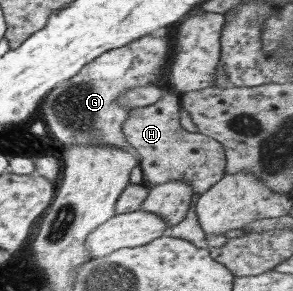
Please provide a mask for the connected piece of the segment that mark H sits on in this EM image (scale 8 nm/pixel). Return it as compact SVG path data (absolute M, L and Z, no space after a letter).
M168 93L160 101L146 107L134 108L123 123L127 142L136 149L140 167L143 169L143 185L153 187L158 183L178 179L193 185L196 200L225 174L224 146L212 137L192 133L181 125L180 94Z

